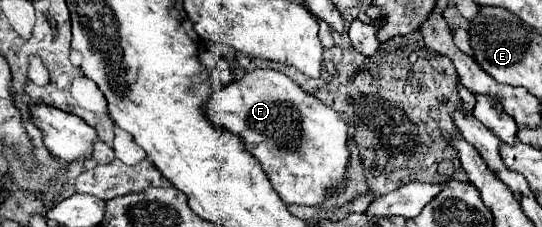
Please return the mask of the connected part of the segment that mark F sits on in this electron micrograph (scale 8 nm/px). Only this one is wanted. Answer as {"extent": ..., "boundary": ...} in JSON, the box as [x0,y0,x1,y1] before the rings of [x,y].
{"extent":[207,69,349,205],"boundary":[[[253,69],[247,71],[241,79],[233,79],[229,85],[223,85],[219,89],[215,89],[215,95],[211,95],[211,99],[207,101],[207,117],[221,129],[221,131],[229,131],[233,135],[237,135],[243,143],[245,149],[261,163],[261,169],[267,173],[269,179],[273,179],[273,189],[277,191],[277,195],[283,199],[283,203],[295,203],[295,205],[317,205],[325,199],[325,191],[329,187],[337,187],[343,179],[343,175],[347,173],[347,163],[349,163],[349,151],[347,151],[347,125],[345,121],[339,117],[339,113],[335,113],[331,107],[323,105],[319,99],[315,99],[313,95],[305,93],[295,81],[291,81],[285,73],[275,71],[275,69]]]}

